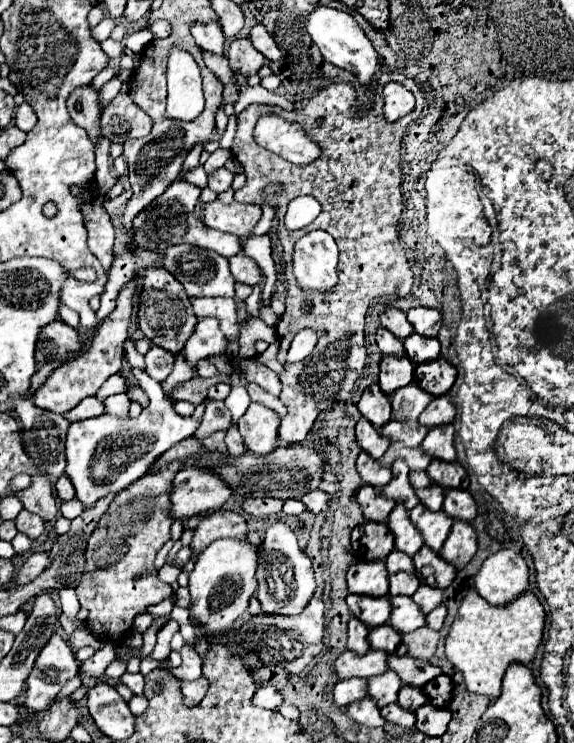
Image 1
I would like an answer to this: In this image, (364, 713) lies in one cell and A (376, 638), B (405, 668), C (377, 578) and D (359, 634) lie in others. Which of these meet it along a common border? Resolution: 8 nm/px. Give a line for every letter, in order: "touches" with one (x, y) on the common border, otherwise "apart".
A: apart
B: apart
C: apart
D: apart

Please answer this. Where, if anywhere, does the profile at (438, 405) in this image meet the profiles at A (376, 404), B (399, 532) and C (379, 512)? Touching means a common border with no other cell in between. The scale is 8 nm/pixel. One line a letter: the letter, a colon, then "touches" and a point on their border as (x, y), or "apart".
A: apart
B: apart
C: apart

